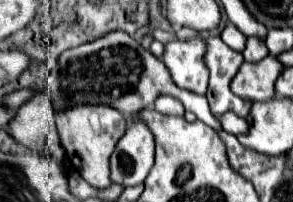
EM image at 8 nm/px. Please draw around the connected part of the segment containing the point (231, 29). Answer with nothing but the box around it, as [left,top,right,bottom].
[222,22,246,52]

